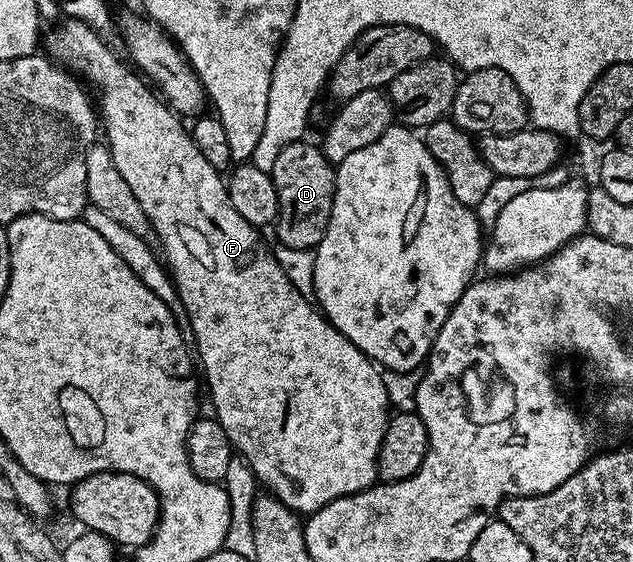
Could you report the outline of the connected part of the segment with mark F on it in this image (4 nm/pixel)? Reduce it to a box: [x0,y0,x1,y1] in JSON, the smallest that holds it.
[43,18,391,516]

